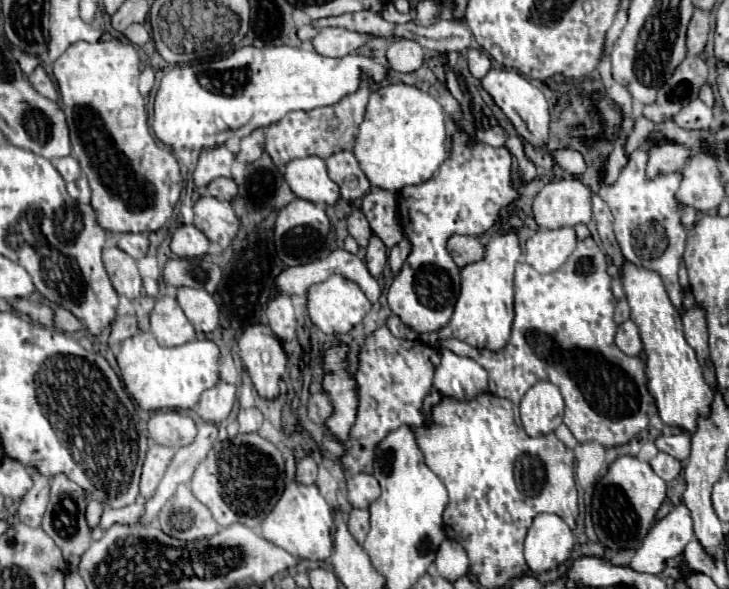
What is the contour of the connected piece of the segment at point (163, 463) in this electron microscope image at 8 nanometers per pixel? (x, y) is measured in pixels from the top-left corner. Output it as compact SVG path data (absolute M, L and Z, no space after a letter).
M151 445L147 449L147 457L143 463L143 475L141 475L141 497L143 499L155 493L173 455L175 455L175 449L163 447L163 445Z

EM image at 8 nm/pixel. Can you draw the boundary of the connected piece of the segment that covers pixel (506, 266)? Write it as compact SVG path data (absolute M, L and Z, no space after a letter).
M509 229L503 235L493 235L489 243L485 245L483 259L465 265L461 269L461 293L455 303L455 311L451 321L425 337L419 335L419 339L431 347L439 347L443 339L455 337L459 341L465 341L475 347L487 347L487 349L501 349L511 335L511 323L513 323L513 269L521 261L521 247L519 247L519 235L515 229Z

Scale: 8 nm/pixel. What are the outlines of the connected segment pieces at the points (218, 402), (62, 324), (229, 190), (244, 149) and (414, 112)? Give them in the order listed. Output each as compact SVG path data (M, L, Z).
M217 383L215 387L207 389L201 399L199 399L199 405L197 405L197 415L203 419L203 421L209 421L209 423L223 423L231 409L233 409L233 403L235 403L235 385L229 385L229 383Z
M55 305L53 311L55 311L55 327L57 329L61 329L65 333L75 333L75 331L83 329L83 323L73 313L67 313L67 309Z
M225 177L215 179L215 181L211 181L207 185L207 193L213 195L213 197L217 197L217 199L221 199L221 201L233 201L235 195L237 195L237 191L239 191L237 183L233 179L225 179Z
M257 129L251 135L243 137L241 145L239 145L239 151L235 155L237 161L243 163L243 165L251 165L253 161L257 161L263 153L263 141L265 141L265 137L263 137L261 129Z
M389 83L371 93L365 121L355 139L355 157L371 185L397 193L407 185L429 181L447 159L447 131L443 107L425 91Z

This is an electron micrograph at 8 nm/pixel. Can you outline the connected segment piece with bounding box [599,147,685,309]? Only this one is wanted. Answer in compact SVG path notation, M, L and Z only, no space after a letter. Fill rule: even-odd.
M641 147L629 157L629 163L621 171L615 185L601 187L599 195L611 207L611 213L615 217L613 229L625 261L659 273L673 307L679 309L683 297L679 295L677 271L685 247L685 229L681 225L681 211L677 209L675 191L679 187L681 175L679 173L661 175L649 181L645 177L645 165L647 165L647 151Z

